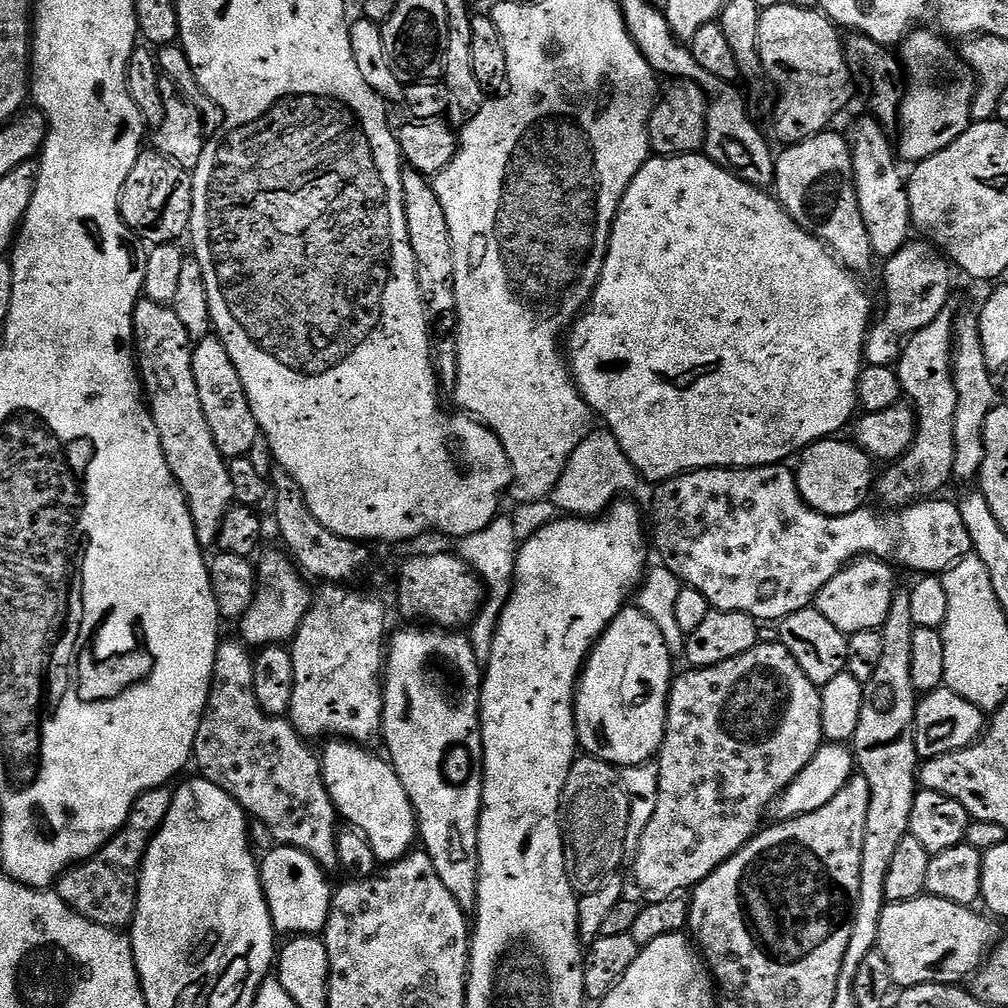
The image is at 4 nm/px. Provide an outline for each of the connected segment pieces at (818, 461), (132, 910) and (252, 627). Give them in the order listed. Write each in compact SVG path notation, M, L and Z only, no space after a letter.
M829 438L819 440L799 453L800 465L795 465L796 485L800 497L814 510L827 516L850 514L854 510L865 507L868 496L867 488L874 484L872 467L874 461L859 444L851 439Z
M165 786L143 792L134 802L132 813L116 835L110 837L89 858L72 865L58 881L60 897L78 914L100 926L124 930L131 925L136 915L136 899L140 885L140 870L144 866L144 855L148 853L154 834L162 826L170 810L173 789Z
M283 551L280 552L268 552L264 557L259 557L256 597L244 617L238 621L239 635L245 645L280 646L291 641L302 618L312 607L314 592L300 581L301 573L297 565Z

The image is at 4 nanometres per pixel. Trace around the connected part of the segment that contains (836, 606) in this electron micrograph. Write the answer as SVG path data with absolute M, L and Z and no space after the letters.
M858 556L834 574L826 586L822 586L815 598L814 607L826 614L826 618L830 618L830 622L834 622L834 626L838 626L838 630L845 634L883 629L890 614L892 598L898 591L892 568L889 561L879 560L876 556Z

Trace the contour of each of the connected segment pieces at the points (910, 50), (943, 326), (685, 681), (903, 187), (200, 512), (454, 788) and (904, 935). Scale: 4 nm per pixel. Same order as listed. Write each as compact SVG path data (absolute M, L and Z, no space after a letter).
M913 30L904 37L898 48L898 56L902 61L902 71L905 78L904 100L900 103L900 119L898 133L898 152L911 162L919 162L938 154L950 142L954 142L964 133L968 125L973 123L972 103L978 100L978 80L971 68L962 59L959 51L955 52L939 31Z
M945 310L938 314L928 326L903 341L903 351L898 363L895 365L896 373L900 379L900 391L916 409L916 436L912 439L908 451L895 461L884 472L884 477L879 477L880 496L892 506L907 506L925 498L935 497L944 488L947 480L953 479L954 470L954 410L958 410L958 390L954 386L952 377L952 350L954 347L954 316L951 311Z
M757 642L746 654L738 654L738 658L730 658L726 662L718 662L718 666L709 668L692 668L675 677L672 682L672 691L668 693L668 717L666 718L666 730L664 741L658 753L658 767L660 769L660 797L658 798L658 810L654 810L654 818L650 818L650 826L642 834L642 842L638 846L638 854L631 861L632 876L640 887L640 892L645 901L665 900L671 896L681 895L680 888L695 889L697 884L709 876L718 866L725 864L730 857L738 854L750 843L753 836L761 831L760 819L764 811L775 805L777 796L788 789L790 782L798 778L800 771L812 761L814 754L825 743L822 730L822 698L820 688L806 674L802 674L802 666L794 662L794 654L786 650L782 643L766 644Z
M871 114L864 117L852 128L850 143L852 146L852 161L854 162L854 184L858 190L858 206L862 210L862 222L866 222L866 234L870 234L872 251L877 257L889 258L894 255L905 243L910 240L910 229L913 227L910 214L910 198L905 173L900 173L897 155L894 153L894 144L888 141L889 133L883 124Z
M142 298L136 304L132 315L132 335L142 391L146 397L148 410L154 418L154 426L158 426L158 438L162 442L166 462L186 498L190 518L194 522L194 534L198 538L201 548L215 549L220 539L222 522L226 518L228 509L234 504L234 486L230 486L228 461L218 450L218 446L214 442L214 434L210 434L206 414L202 414L202 402L198 402L198 386L194 382L194 366L192 365L194 342L190 338L186 326L182 326L178 314L174 314L171 306L159 304L147 298Z
M443 626L433 629L433 632L400 632L393 640L391 637L387 645L386 667L382 673L382 741L388 747L392 768L416 811L423 851L431 858L446 890L454 894L458 906L472 910L476 907L478 894L480 810L484 807L484 747L480 729L482 662L476 656L471 639L463 631Z
M927 894L906 902L885 903L882 918L878 922L876 948L882 954L882 958L886 958L886 966L890 966L893 985L897 989L903 990L923 984L956 986L967 981L984 963L998 936L998 932L988 925L989 917L987 915L979 916L978 913L972 911L976 910L969 905L946 902L946 898Z

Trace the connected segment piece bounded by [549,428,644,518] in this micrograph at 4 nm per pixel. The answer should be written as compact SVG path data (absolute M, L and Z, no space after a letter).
M598 428L589 431L587 438L567 460L562 477L551 491L549 500L561 513L594 518L601 515L617 496L630 494L628 492L641 486L644 486L643 477L626 457L618 440L608 429Z

